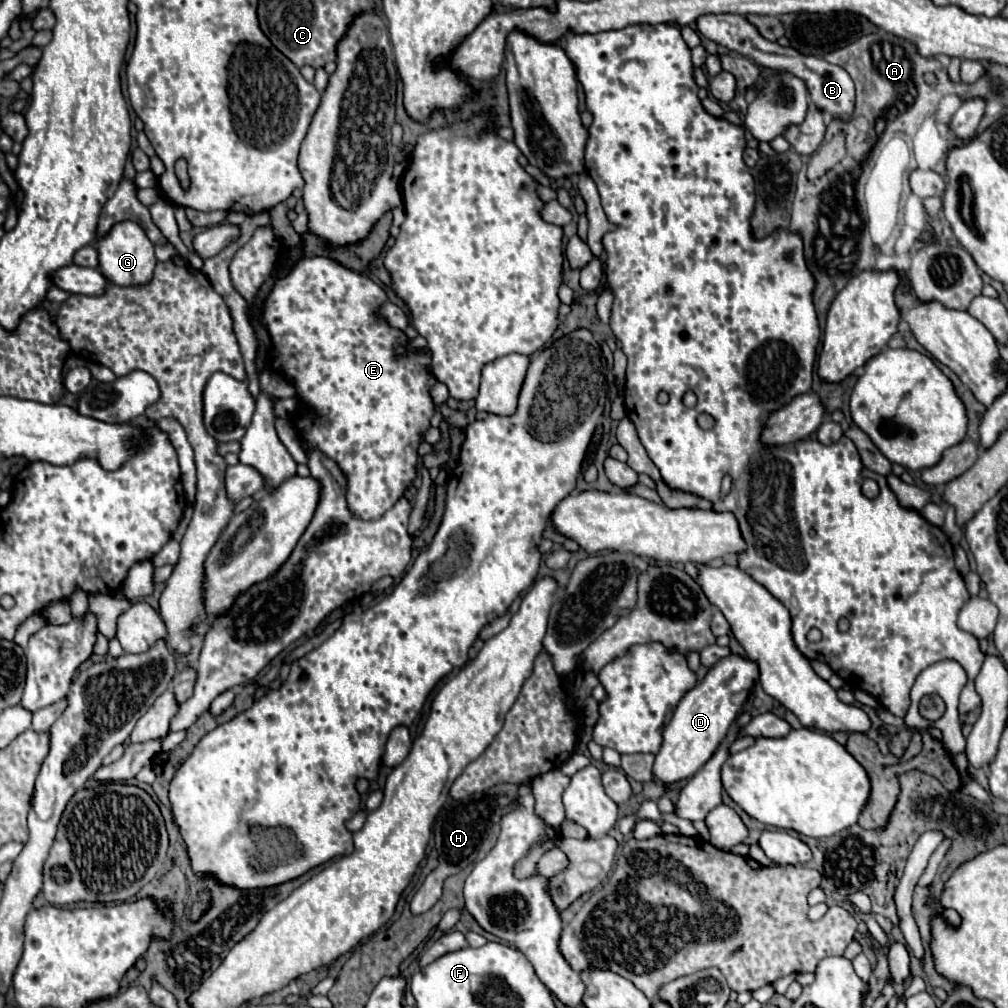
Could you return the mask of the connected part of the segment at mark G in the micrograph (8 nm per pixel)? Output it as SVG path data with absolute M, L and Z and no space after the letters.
M133 221L115 223L109 229L109 233L99 239L97 251L99 251L101 273L111 283L127 287L127 285L143 285L143 283L151 281L157 259L155 259L155 253L153 253L153 243L149 241L149 237L143 233L143 229L137 223L133 223Z

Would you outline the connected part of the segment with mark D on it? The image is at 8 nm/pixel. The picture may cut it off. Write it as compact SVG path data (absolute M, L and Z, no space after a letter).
M727 655L723 659L719 659L709 671L707 675L703 677L701 683L697 683L683 699L681 703L677 705L671 721L667 723L665 731L663 731L663 745L655 757L655 767L653 767L653 773L655 777L661 781L661 783L673 783L673 781L679 781L679 779L687 779L691 777L693 773L697 773L707 761L709 757L715 753L715 749L721 745L721 741L725 739L729 727L733 725L735 717L739 715L749 691L755 687L759 679L759 667L755 665L755 661L747 659L747 657L741 657L741 655Z

